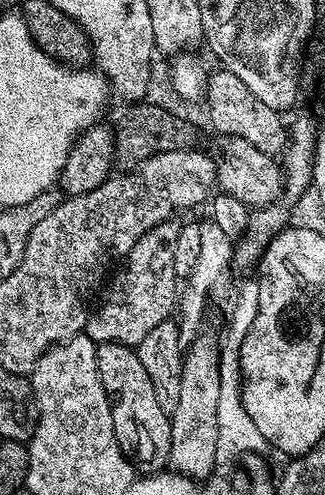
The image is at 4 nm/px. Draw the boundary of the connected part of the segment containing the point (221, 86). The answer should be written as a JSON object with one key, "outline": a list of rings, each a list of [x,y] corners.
{"outline":[[[212,70],[207,77],[207,86],[205,88],[205,100],[207,99],[207,115],[211,118],[211,123],[220,132],[220,136],[241,137],[245,141],[249,141],[249,145],[261,149],[261,153],[282,156],[287,150],[287,141],[289,138],[289,127],[285,122],[284,116],[278,111],[274,111],[269,105],[265,105],[265,101],[261,101],[261,97],[256,97],[249,89],[249,85],[245,85],[245,81],[241,81],[241,77],[237,77],[233,73],[224,70]]]}

